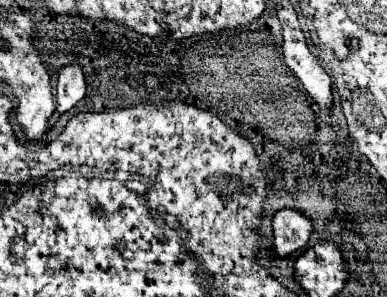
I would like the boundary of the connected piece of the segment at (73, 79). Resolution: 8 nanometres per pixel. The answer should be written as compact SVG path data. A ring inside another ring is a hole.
M69 63L65 67L61 67L59 71L59 79L57 79L57 109L53 119L49 121L51 125L57 121L57 117L63 111L73 109L85 95L85 77L81 71L79 63Z

